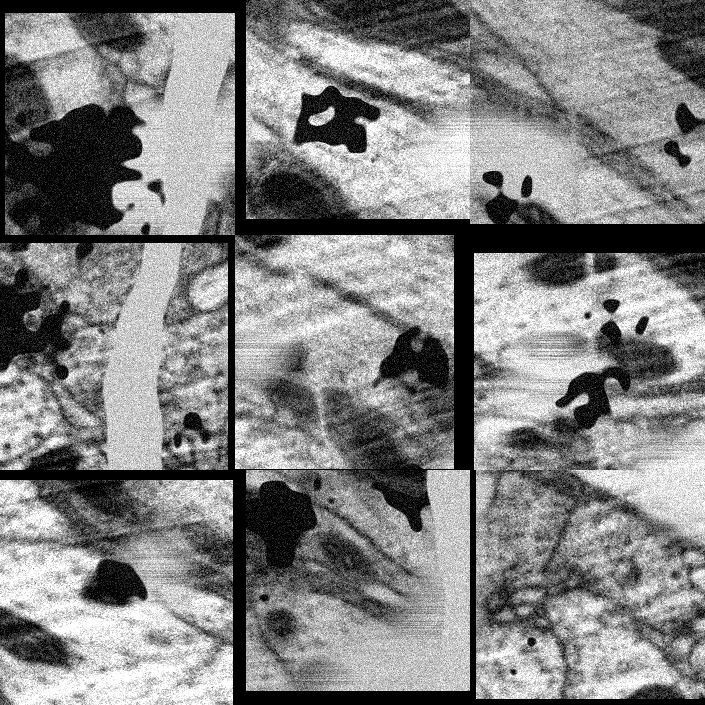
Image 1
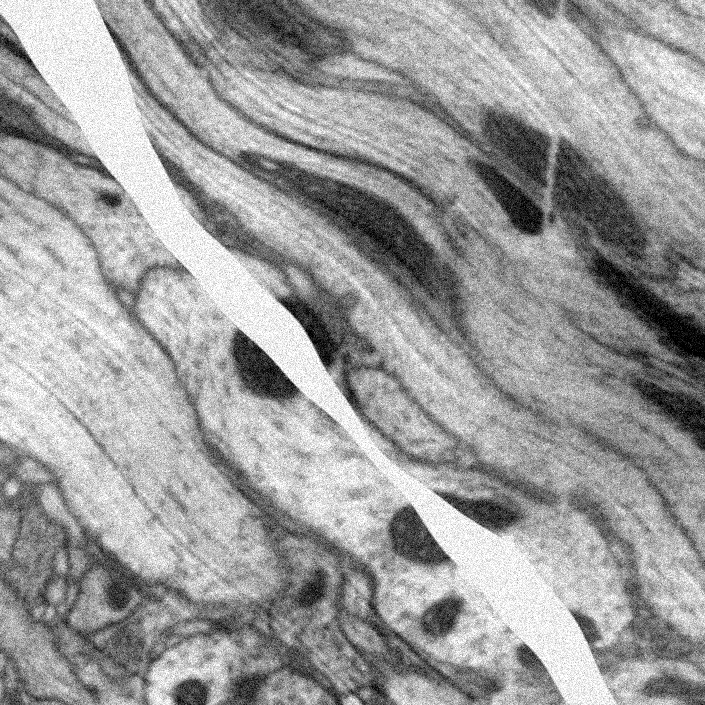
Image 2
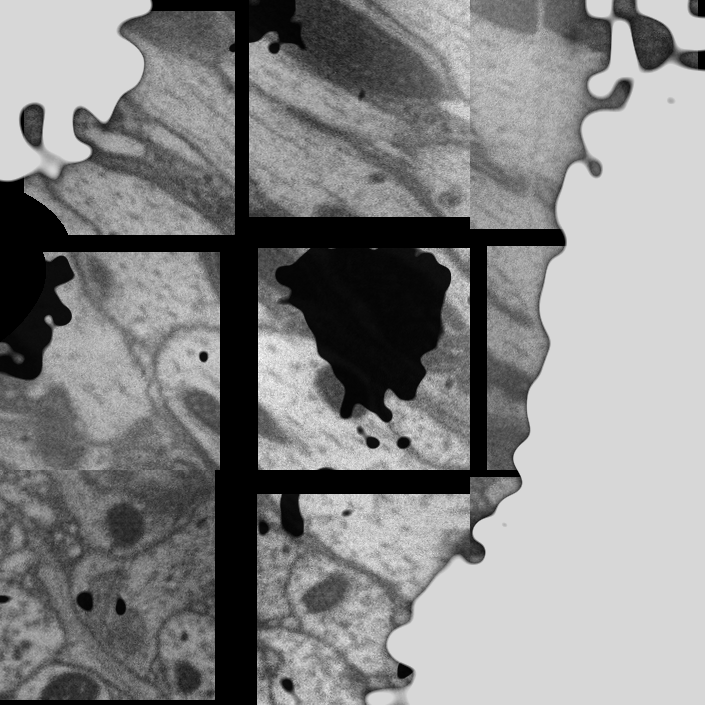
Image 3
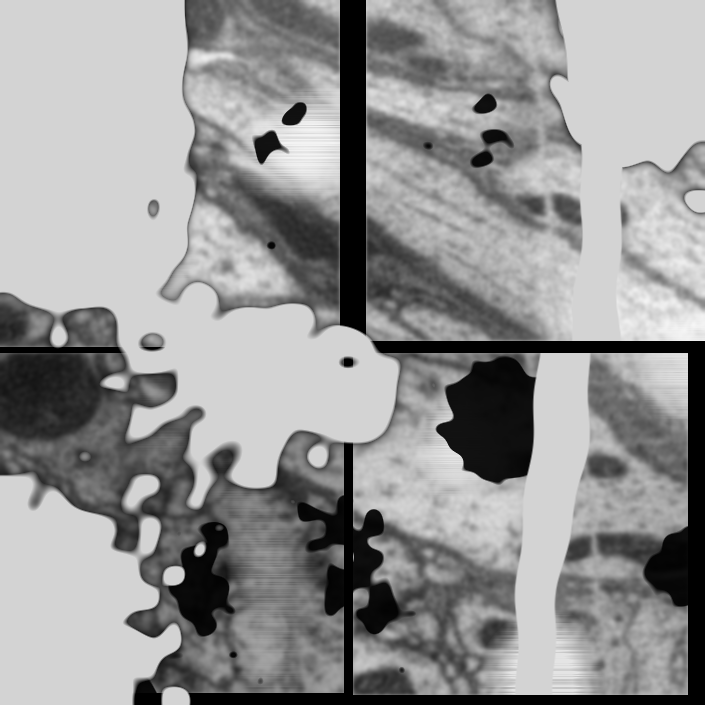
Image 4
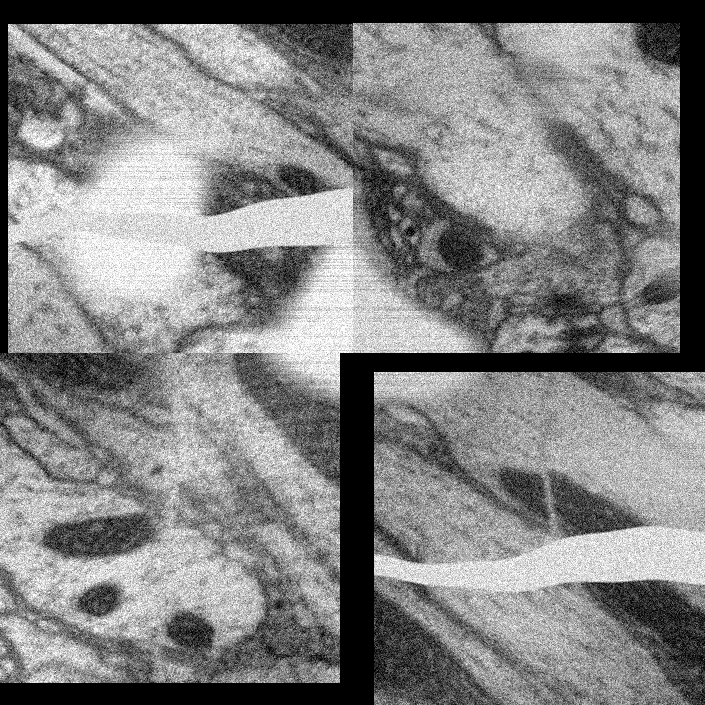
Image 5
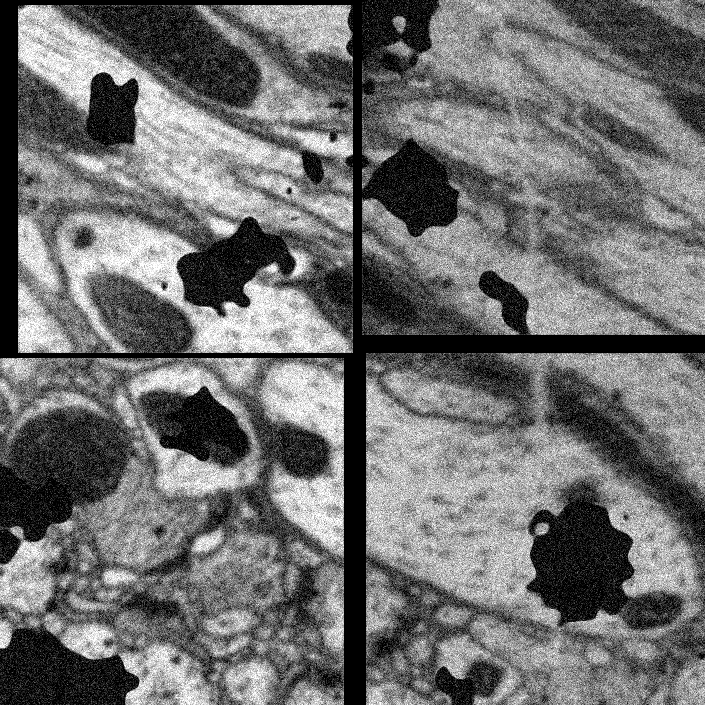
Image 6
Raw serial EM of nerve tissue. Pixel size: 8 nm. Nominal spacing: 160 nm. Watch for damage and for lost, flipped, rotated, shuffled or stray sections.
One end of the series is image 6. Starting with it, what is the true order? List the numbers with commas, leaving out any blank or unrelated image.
6, 4, 1, 3, 5, 2

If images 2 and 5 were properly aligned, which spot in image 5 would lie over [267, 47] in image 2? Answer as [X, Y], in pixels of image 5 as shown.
[283, 30]

